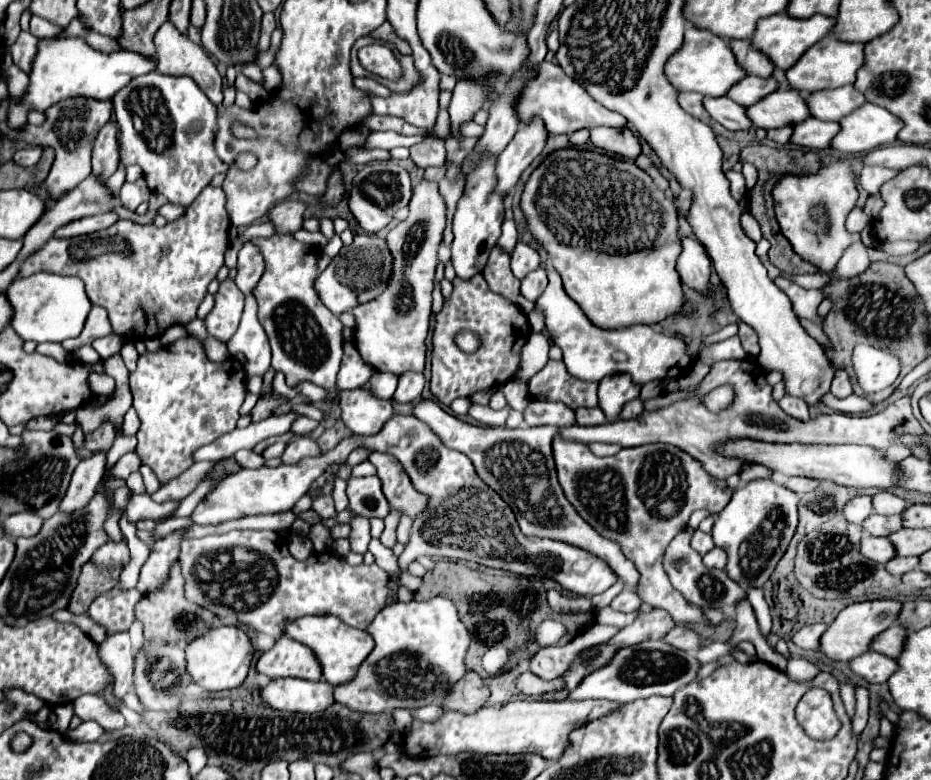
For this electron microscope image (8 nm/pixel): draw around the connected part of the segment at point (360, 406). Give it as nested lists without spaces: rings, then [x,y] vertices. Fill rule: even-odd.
[[[345,390],[341,402],[341,420],[355,434],[377,434],[393,414],[391,400],[379,400],[365,390]]]

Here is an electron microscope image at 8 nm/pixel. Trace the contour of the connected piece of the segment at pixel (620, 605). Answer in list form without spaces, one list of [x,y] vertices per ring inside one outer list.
[[[625,588],[625,590],[611,602],[611,608],[617,610],[617,612],[635,612],[639,606],[641,606],[641,598],[637,596],[635,590],[629,590],[629,588]]]

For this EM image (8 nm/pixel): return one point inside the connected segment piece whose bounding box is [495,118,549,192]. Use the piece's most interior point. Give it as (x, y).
(530, 141)

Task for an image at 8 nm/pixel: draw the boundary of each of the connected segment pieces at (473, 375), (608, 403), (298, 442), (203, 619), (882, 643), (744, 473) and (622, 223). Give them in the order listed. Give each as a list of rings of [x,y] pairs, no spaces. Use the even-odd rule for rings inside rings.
[[[483,274],[475,278],[453,280],[451,298],[445,300],[441,312],[435,316],[433,330],[433,358],[431,358],[431,392],[435,398],[449,406],[455,398],[469,398],[481,388],[499,388],[515,378],[521,360],[521,348],[527,340],[527,316],[523,310],[509,302],[505,296],[491,292]],[[463,330],[475,332],[481,340],[475,352],[463,352],[455,336]]]
[[[629,374],[607,376],[599,382],[599,408],[607,420],[615,420],[621,408],[639,396],[639,386],[633,384]]]
[[[303,436],[303,438],[295,438],[295,440],[291,440],[291,442],[287,444],[287,450],[283,452],[281,462],[283,462],[283,464],[295,464],[295,462],[299,462],[299,460],[303,460],[303,458],[319,456],[319,454],[321,454],[321,450],[319,450],[317,442]]]
[[[177,562],[171,566],[169,582],[161,590],[145,594],[135,604],[135,616],[137,616],[137,620],[143,622],[147,640],[163,640],[163,642],[179,642],[179,644],[187,644],[193,638],[205,634],[215,622],[213,612],[203,610],[201,606],[185,600],[185,596],[183,596],[183,576],[179,572]]]
[[[889,626],[887,630],[883,630],[883,634],[879,634],[879,638],[875,638],[875,642],[871,642],[871,650],[879,652],[883,656],[889,658],[897,658],[901,652],[905,640],[905,628],[901,626]]]
[[[745,464],[745,466],[741,468],[741,472],[739,472],[743,484],[745,484],[745,482],[751,482],[751,480],[755,480],[755,478],[771,478],[773,474],[775,474],[775,472],[767,470],[765,466],[757,466],[757,464]]]
[[[577,148],[557,150],[531,174],[521,208],[527,216],[529,230],[545,246],[551,266],[563,278],[565,292],[595,326],[603,330],[619,330],[635,324],[651,326],[683,308],[683,286],[675,270],[681,252],[677,210],[653,184],[651,176],[637,168],[633,160]]]

